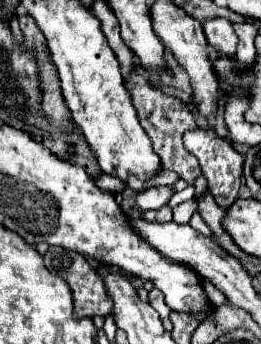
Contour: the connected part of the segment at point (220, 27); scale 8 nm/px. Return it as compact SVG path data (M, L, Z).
M214 19L214 21L206 21L202 27L204 27L210 47L214 47L218 55L232 59L236 53L236 43L238 43L232 23L226 19Z

